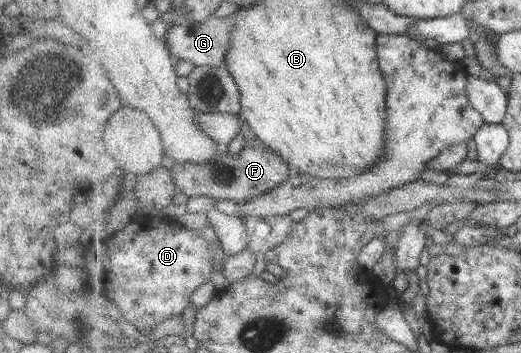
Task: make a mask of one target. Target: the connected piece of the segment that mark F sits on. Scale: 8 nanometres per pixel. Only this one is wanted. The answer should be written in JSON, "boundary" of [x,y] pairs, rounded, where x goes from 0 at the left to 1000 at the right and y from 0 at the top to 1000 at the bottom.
{"boundary":[[[501,402],[470,408],[459,439],[447,442],[434,414],[417,419],[417,450],[397,462],[351,462],[334,453],[326,479],[340,538],[363,555],[403,558],[409,567],[445,567],[455,578],[501,558],[528,527],[549,516],[562,476],[534,433]]]}

